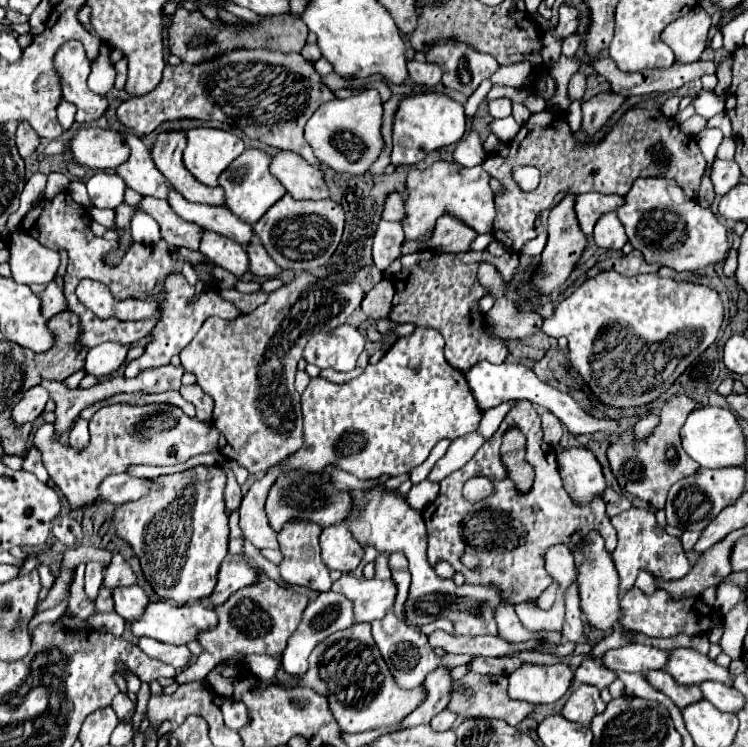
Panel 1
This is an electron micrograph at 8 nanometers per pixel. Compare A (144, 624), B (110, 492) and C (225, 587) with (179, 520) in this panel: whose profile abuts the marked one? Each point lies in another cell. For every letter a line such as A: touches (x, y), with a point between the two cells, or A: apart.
A: touches (178, 603)
B: touches (136, 499)
C: touches (209, 594)

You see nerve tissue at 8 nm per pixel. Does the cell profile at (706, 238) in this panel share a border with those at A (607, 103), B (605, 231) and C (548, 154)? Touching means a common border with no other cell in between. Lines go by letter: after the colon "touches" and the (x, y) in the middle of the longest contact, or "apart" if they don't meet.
A: apart
B: touches (623, 225)
C: touches (663, 177)

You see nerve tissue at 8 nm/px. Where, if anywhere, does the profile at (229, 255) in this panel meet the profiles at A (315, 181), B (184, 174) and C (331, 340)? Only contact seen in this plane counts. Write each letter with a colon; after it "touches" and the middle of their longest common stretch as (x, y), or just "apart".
A: apart
B: apart
C: apart

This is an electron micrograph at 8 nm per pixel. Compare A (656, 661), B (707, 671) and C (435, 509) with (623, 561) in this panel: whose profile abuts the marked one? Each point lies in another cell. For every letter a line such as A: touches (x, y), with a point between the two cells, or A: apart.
A: apart
B: apart
C: touches (616, 533)

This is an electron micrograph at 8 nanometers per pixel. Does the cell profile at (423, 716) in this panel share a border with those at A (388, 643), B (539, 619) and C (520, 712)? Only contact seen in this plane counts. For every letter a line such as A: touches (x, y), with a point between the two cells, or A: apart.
A: touches (434, 671)
B: apart
C: touches (449, 694)

